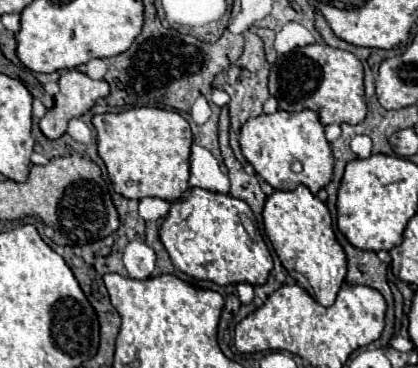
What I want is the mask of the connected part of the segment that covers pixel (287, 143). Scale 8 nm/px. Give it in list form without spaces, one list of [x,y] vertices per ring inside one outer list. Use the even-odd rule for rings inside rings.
[[[310,109],[298,111],[298,113],[276,111],[272,115],[262,113],[254,119],[248,119],[242,125],[240,147],[246,161],[252,163],[256,173],[274,189],[294,191],[298,185],[306,185],[312,193],[318,193],[332,179],[334,157],[332,157],[330,143],[326,141],[326,135],[324,135],[324,125],[320,123],[316,111],[310,111]],[[296,161],[302,163],[300,173],[292,171],[292,165]]]

